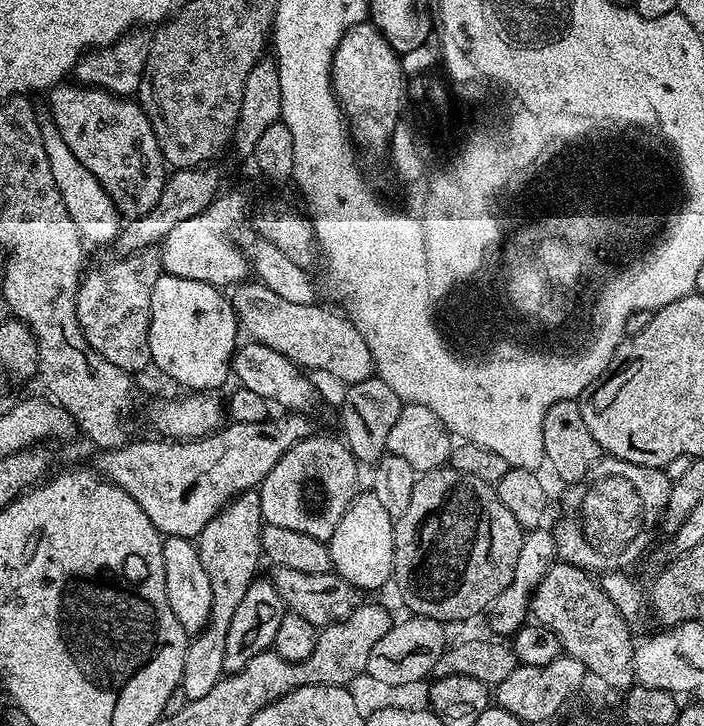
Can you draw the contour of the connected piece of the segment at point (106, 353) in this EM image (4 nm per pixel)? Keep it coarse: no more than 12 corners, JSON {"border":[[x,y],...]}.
{"border":[[155,247],[89,267],[76,295],[86,342],[137,374],[152,364]]}

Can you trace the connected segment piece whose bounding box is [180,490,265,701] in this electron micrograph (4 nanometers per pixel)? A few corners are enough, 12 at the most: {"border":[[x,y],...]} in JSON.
{"border":[[260,493],[200,532],[210,618],[188,641],[180,689],[224,679],[226,634],[262,565]]}

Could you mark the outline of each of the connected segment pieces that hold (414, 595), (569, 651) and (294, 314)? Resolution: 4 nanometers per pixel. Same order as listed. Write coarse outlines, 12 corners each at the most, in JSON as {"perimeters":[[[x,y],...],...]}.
{"perimeters":[[[423,473],[394,520],[407,611],[487,613],[525,529],[493,485]],[[553,564],[532,594],[603,687],[628,682],[629,621],[583,568]],[[235,285],[239,327],[344,386],[374,374],[347,316]]]}

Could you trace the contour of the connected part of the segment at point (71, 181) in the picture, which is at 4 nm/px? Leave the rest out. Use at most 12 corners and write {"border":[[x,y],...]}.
{"border":[[43,125],[50,174],[89,245],[111,245],[122,217],[103,184]]}

